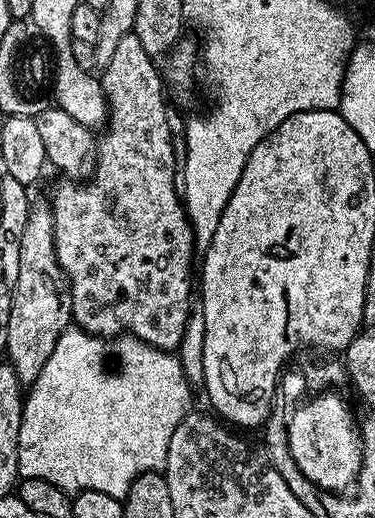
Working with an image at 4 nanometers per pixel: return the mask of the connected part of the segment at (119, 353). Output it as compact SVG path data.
M74 325L61 333L57 345L53 345L53 353L49 353L49 361L45 361L45 369L37 373L37 381L29 385L23 401L23 416L21 417L21 429L19 430L19 444L17 445L17 465L19 466L19 479L40 479L49 481L49 485L57 485L62 491L78 493L81 491L96 491L97 493L109 493L109 497L124 500L129 493L129 485L141 473L162 468L167 461L169 441L173 437L173 429L183 419L183 416L192 410L191 407L191 383L187 380L188 368L181 365L178 354L169 351L158 351L140 339L134 339L132 335L121 334L111 337L90 335Z

